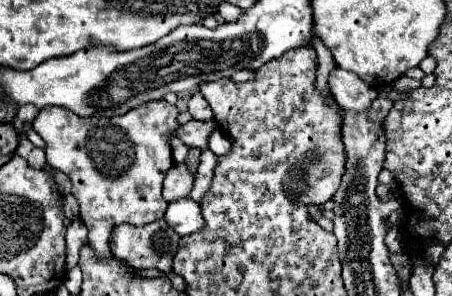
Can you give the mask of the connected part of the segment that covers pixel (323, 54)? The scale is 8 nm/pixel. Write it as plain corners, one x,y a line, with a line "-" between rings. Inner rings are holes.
315,35
315,51
317,51
317,89
319,93
323,93
325,97
331,97
329,93
329,87
327,87
327,75
331,73
331,69
335,67
335,61
333,61
333,55
331,51
321,43
321,39

